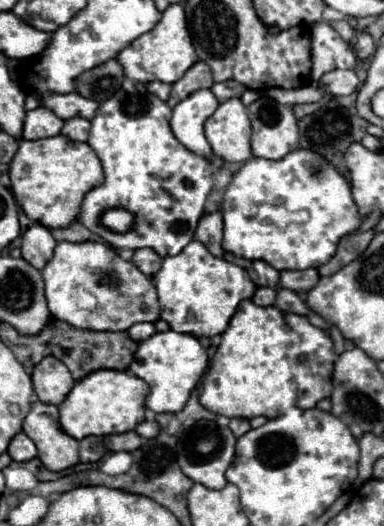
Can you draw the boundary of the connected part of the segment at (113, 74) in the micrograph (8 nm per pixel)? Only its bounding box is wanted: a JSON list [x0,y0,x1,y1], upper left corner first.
[74,60,124,102]

